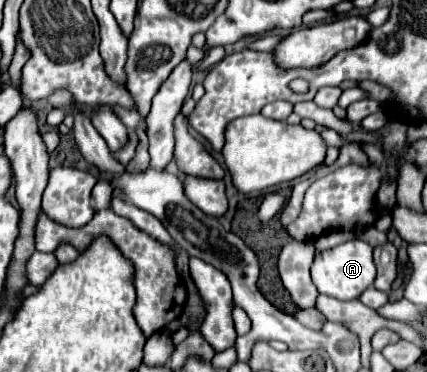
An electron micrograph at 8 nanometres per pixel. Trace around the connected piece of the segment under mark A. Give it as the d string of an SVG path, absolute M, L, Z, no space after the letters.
M352 238L336 248L316 254L314 266L310 268L312 282L320 294L326 294L336 300L356 300L376 278L376 266L372 258L372 246L360 238Z

